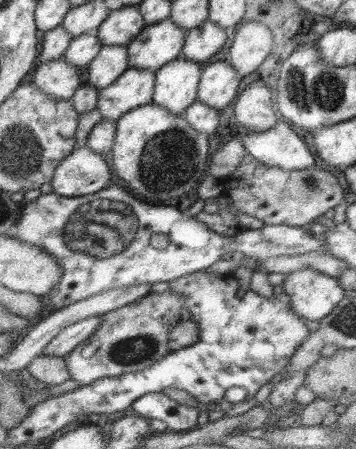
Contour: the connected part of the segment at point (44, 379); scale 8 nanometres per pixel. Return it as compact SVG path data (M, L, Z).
M39 355L28 366L29 372L37 378L41 386L57 386L67 382L72 376L68 371L65 358Z

